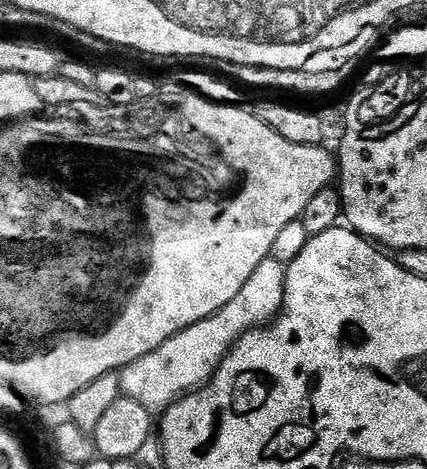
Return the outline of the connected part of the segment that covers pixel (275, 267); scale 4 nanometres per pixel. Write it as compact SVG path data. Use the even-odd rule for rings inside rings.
M272 259L259 263L251 279L243 283L243 291L239 291L239 295L235 295L235 299L231 299L227 307L171 335L171 339L167 339L163 347L135 359L135 363L120 370L122 394L135 399L135 403L140 403L150 415L160 415L185 394L206 385L215 370L220 367L221 360L229 353L230 347L244 333L269 324L281 312L285 294L285 271L286 266Z

